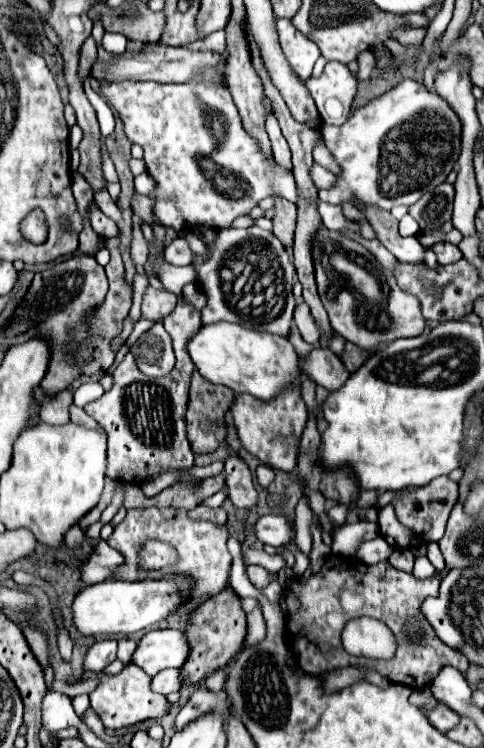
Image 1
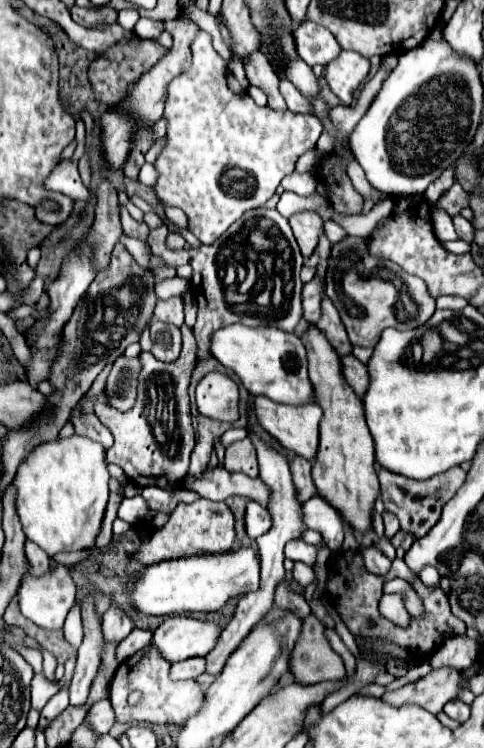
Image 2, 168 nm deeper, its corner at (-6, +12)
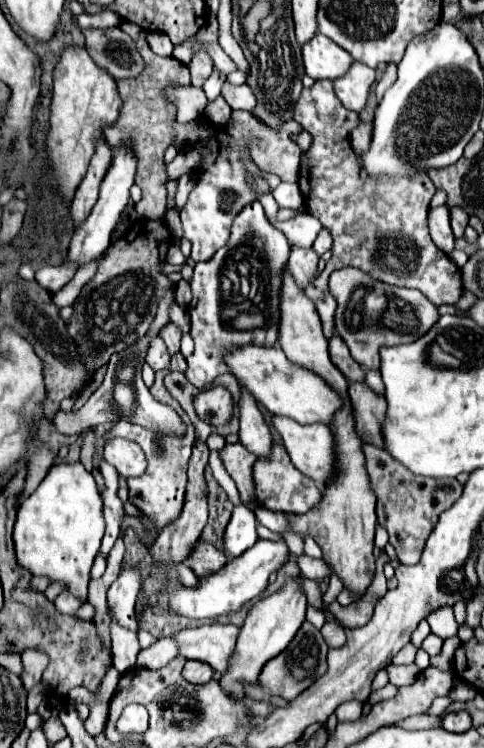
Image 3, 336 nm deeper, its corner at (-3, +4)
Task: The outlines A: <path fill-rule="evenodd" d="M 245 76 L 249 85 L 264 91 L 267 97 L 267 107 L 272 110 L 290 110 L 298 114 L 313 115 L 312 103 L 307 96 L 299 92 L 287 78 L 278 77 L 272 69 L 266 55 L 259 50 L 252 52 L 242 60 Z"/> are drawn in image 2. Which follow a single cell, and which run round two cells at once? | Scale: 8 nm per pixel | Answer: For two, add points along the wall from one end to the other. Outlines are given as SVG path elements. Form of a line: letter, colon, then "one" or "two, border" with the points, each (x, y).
A: two, border (281, 78), (278, 82), (278, 91), (283, 97), (287, 108)

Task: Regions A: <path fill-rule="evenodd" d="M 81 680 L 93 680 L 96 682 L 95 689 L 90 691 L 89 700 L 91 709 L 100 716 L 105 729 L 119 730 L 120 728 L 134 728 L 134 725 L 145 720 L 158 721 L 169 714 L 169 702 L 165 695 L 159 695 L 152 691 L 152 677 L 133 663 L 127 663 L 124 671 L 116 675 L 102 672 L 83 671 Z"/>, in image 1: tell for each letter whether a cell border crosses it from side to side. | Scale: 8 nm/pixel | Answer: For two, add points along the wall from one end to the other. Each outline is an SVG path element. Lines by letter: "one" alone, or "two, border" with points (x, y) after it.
A: one

